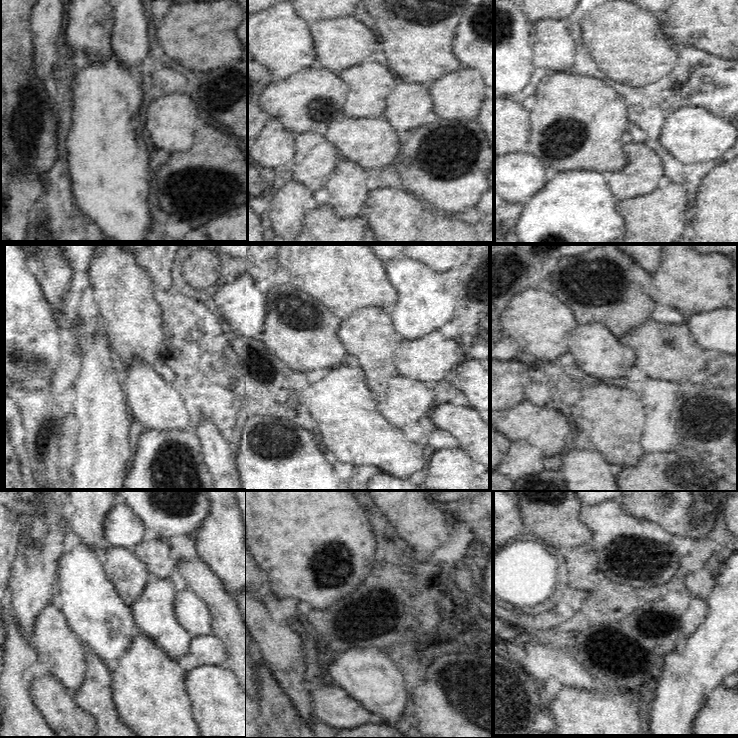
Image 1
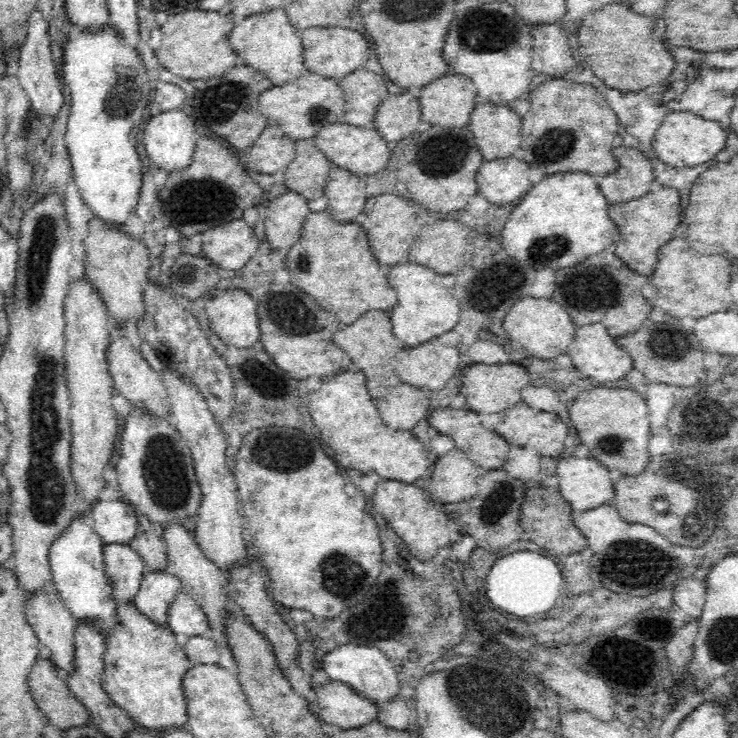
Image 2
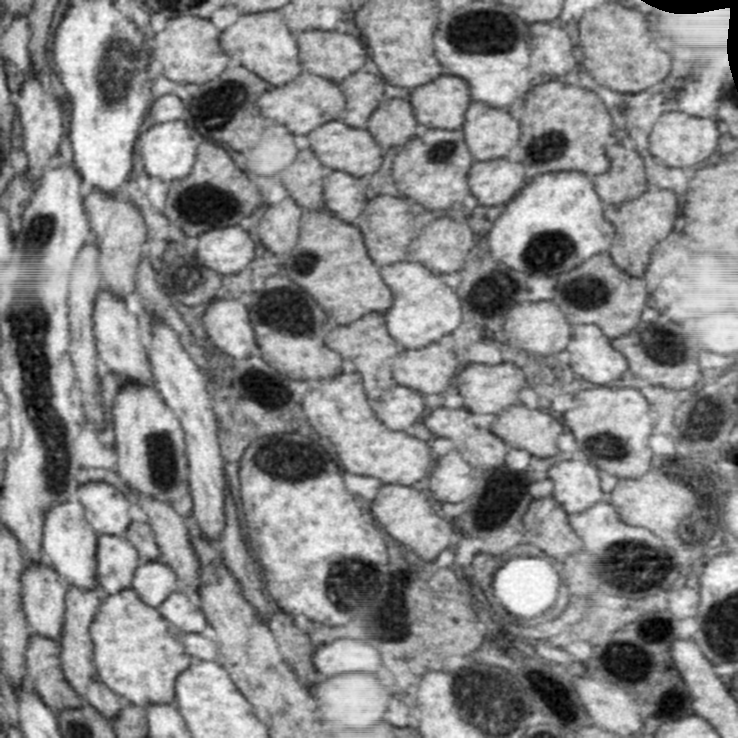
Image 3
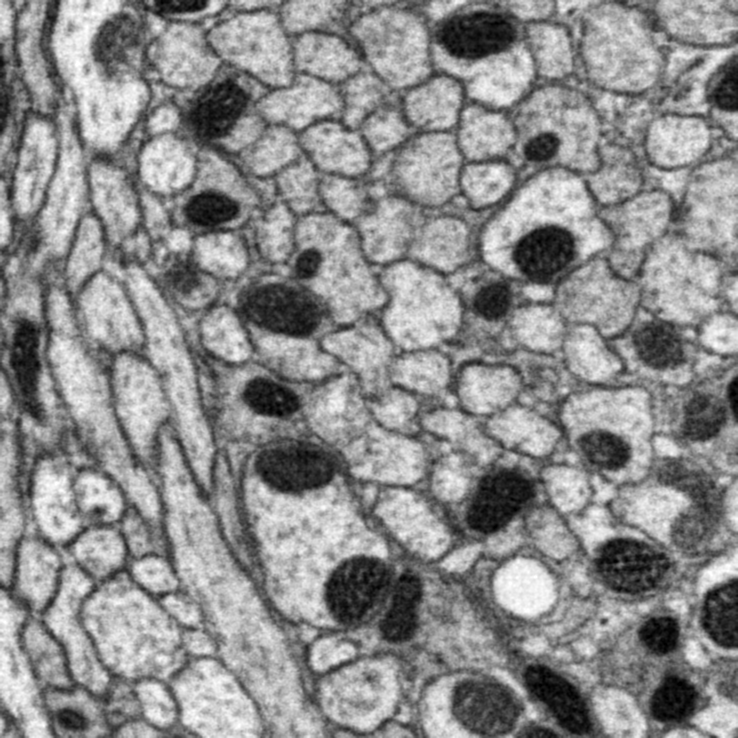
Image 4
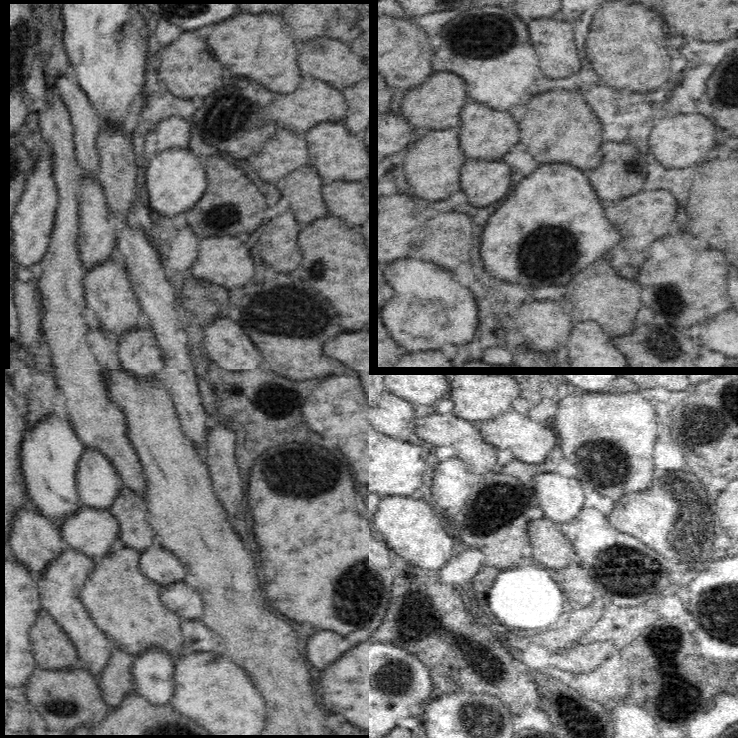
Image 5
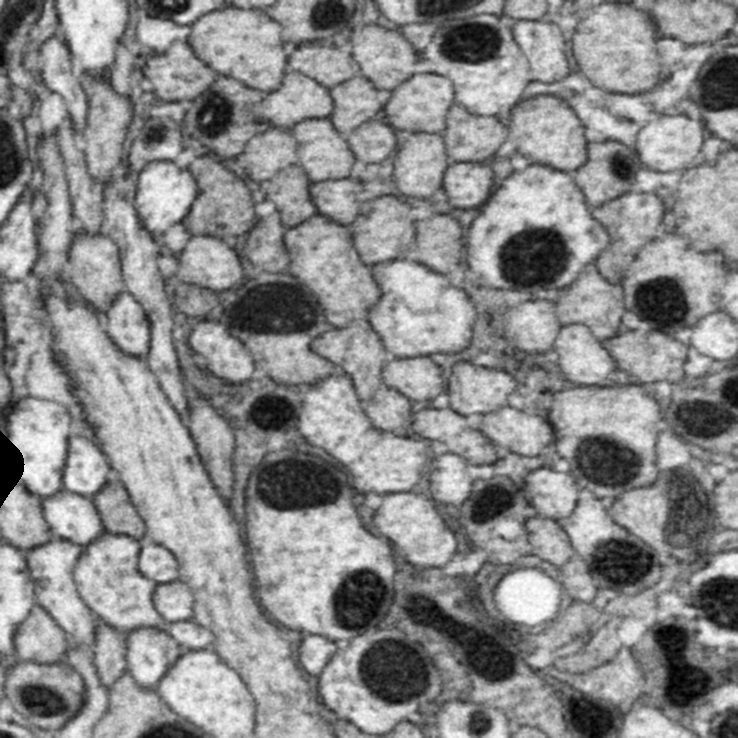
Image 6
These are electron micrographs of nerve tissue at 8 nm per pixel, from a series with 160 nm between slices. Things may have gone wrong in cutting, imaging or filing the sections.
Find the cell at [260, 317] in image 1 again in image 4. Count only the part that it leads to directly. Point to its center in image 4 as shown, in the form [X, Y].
[223, 332]

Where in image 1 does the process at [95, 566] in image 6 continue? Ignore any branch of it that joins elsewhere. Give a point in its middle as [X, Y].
[151, 693]

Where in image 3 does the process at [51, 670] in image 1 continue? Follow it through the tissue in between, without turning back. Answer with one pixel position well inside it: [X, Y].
[44, 595]

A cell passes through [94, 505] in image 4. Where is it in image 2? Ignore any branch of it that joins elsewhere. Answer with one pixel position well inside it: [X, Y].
[116, 522]

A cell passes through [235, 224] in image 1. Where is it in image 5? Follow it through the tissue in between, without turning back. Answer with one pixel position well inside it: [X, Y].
[228, 261]

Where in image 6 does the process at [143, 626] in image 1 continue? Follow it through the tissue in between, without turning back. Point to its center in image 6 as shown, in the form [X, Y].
[157, 564]

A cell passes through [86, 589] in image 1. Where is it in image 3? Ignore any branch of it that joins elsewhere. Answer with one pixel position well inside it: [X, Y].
[69, 540]

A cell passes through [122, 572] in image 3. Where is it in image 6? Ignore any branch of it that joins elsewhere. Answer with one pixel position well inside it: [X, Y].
[72, 517]

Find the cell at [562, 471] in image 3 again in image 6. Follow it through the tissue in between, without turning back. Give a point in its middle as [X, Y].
[555, 494]

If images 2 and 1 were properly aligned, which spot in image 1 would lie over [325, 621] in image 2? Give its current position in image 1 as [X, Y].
[323, 620]

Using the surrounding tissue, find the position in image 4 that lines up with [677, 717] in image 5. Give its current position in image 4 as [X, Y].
[678, 711]

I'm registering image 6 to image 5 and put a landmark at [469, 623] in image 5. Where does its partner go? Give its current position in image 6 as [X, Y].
[470, 617]

